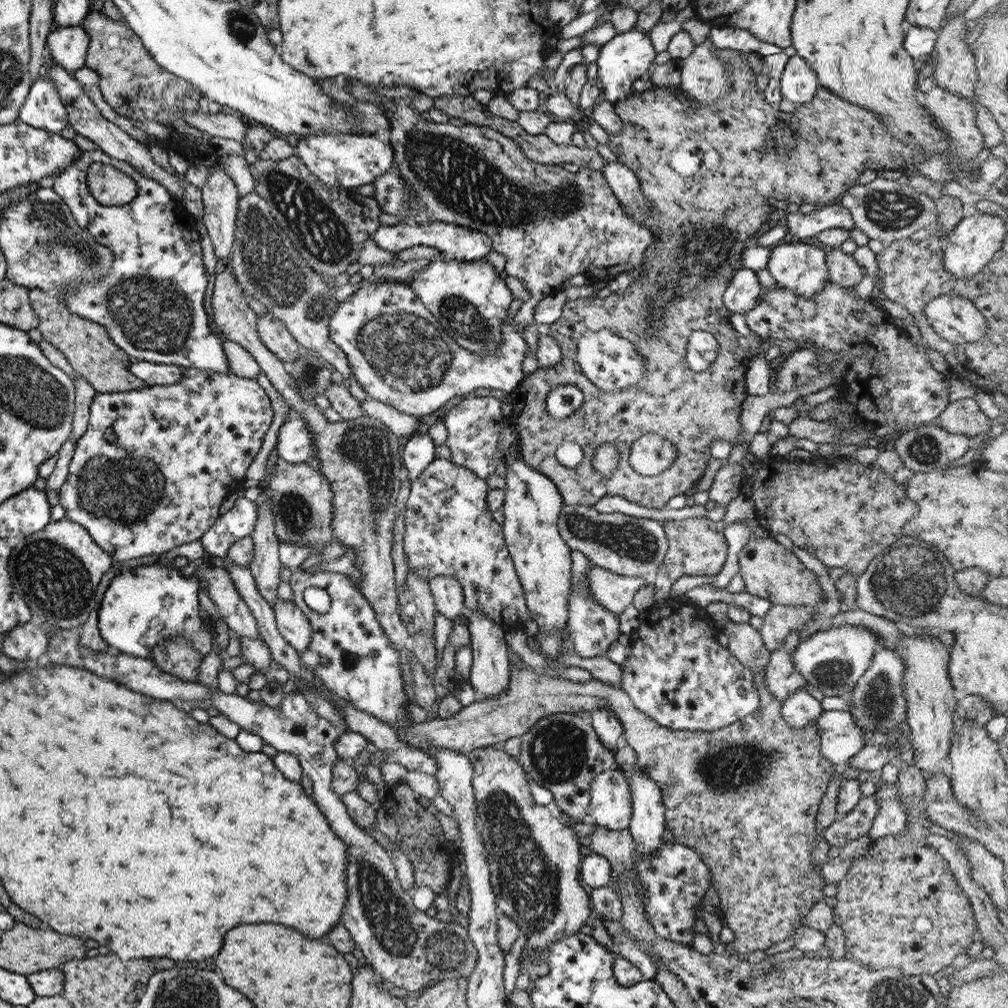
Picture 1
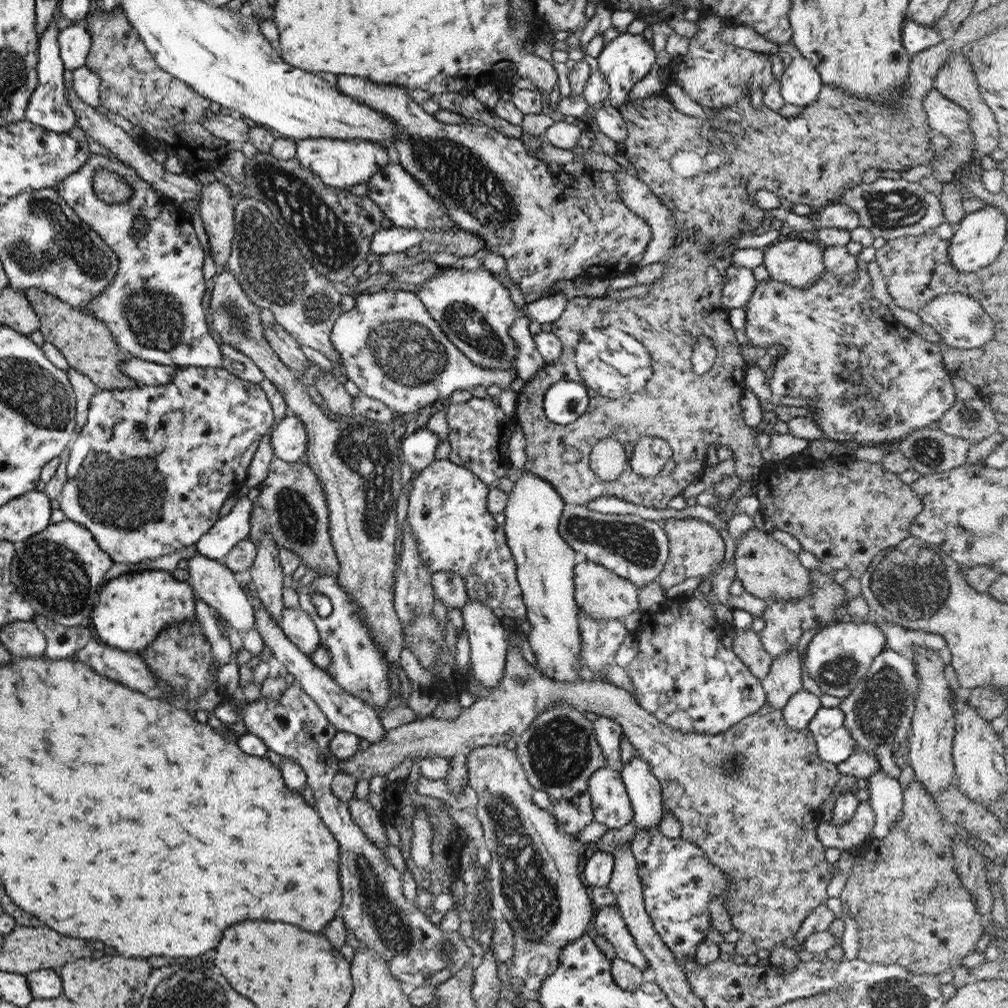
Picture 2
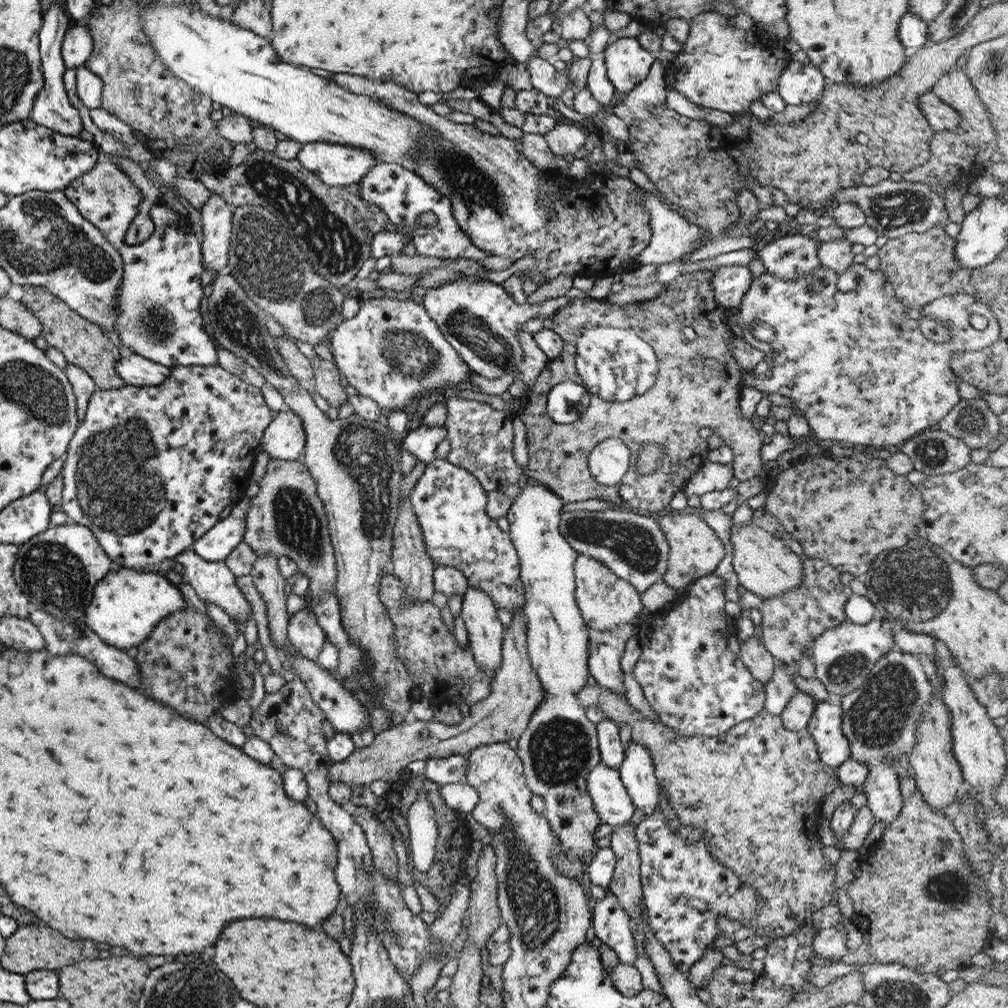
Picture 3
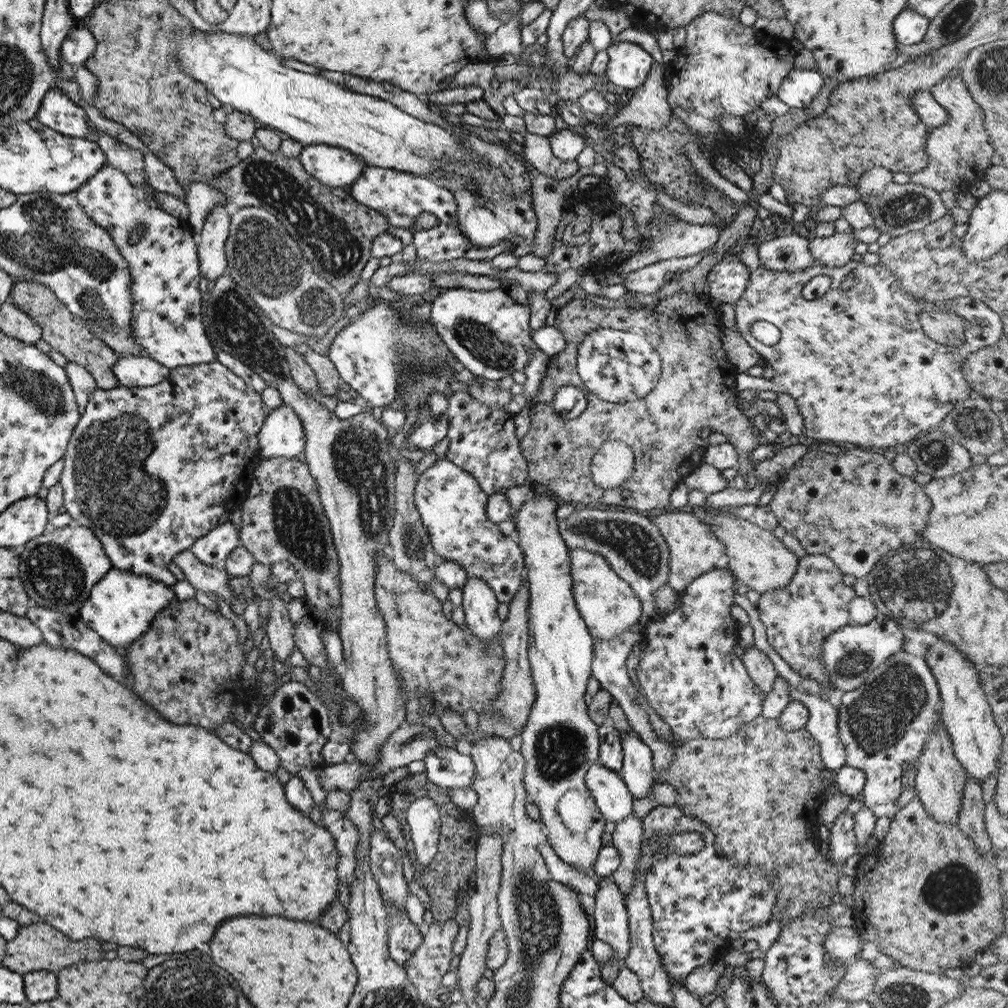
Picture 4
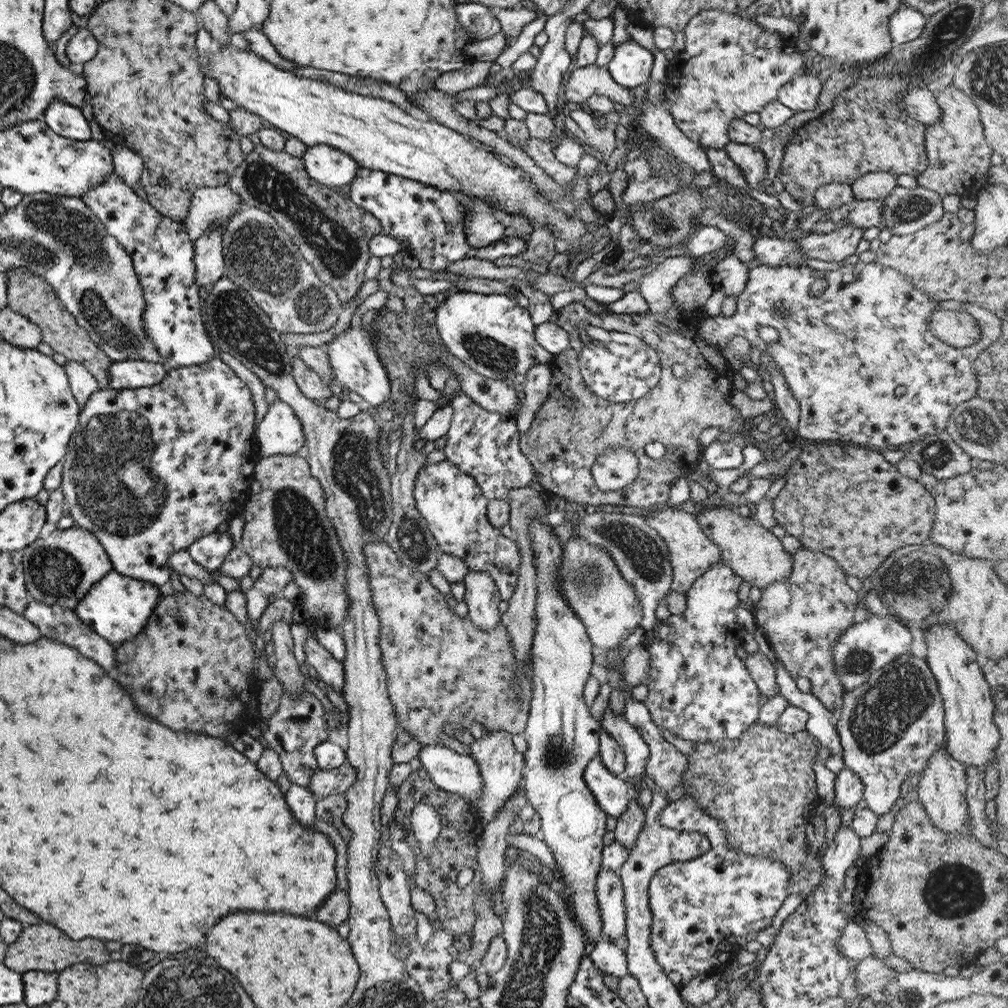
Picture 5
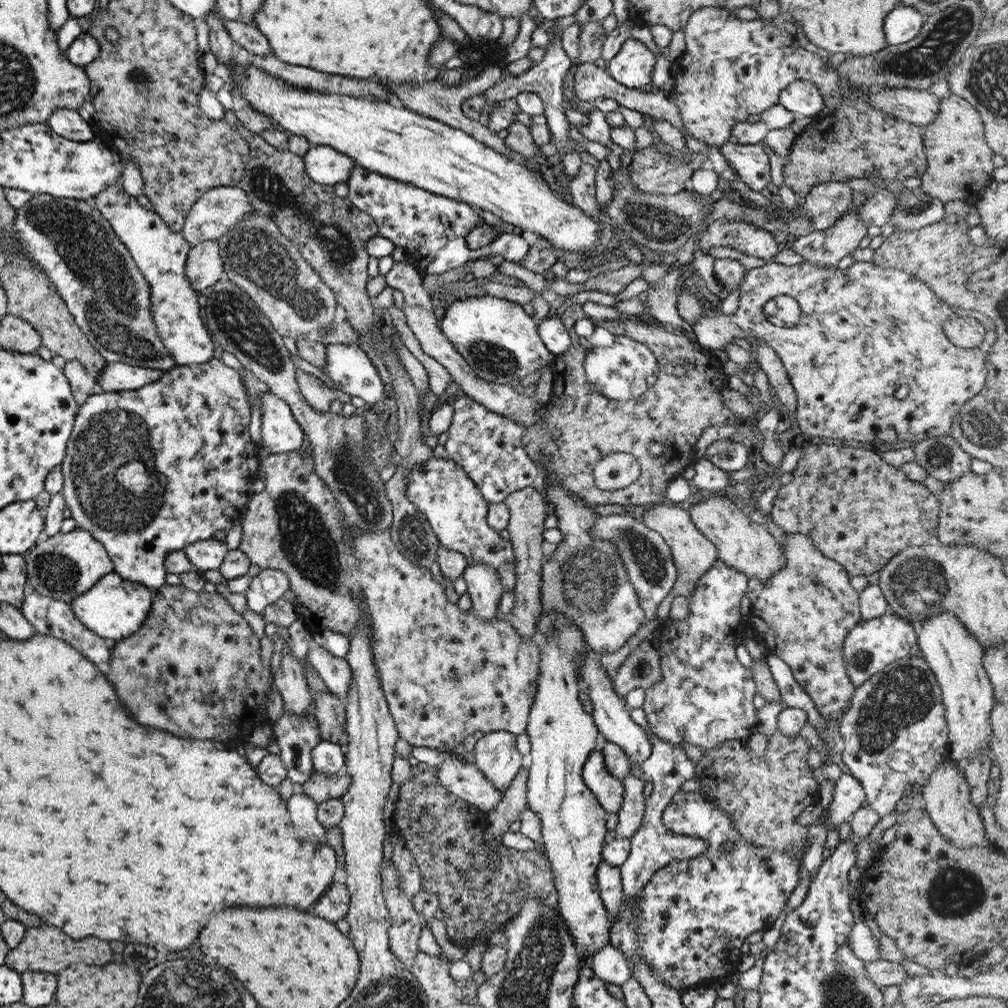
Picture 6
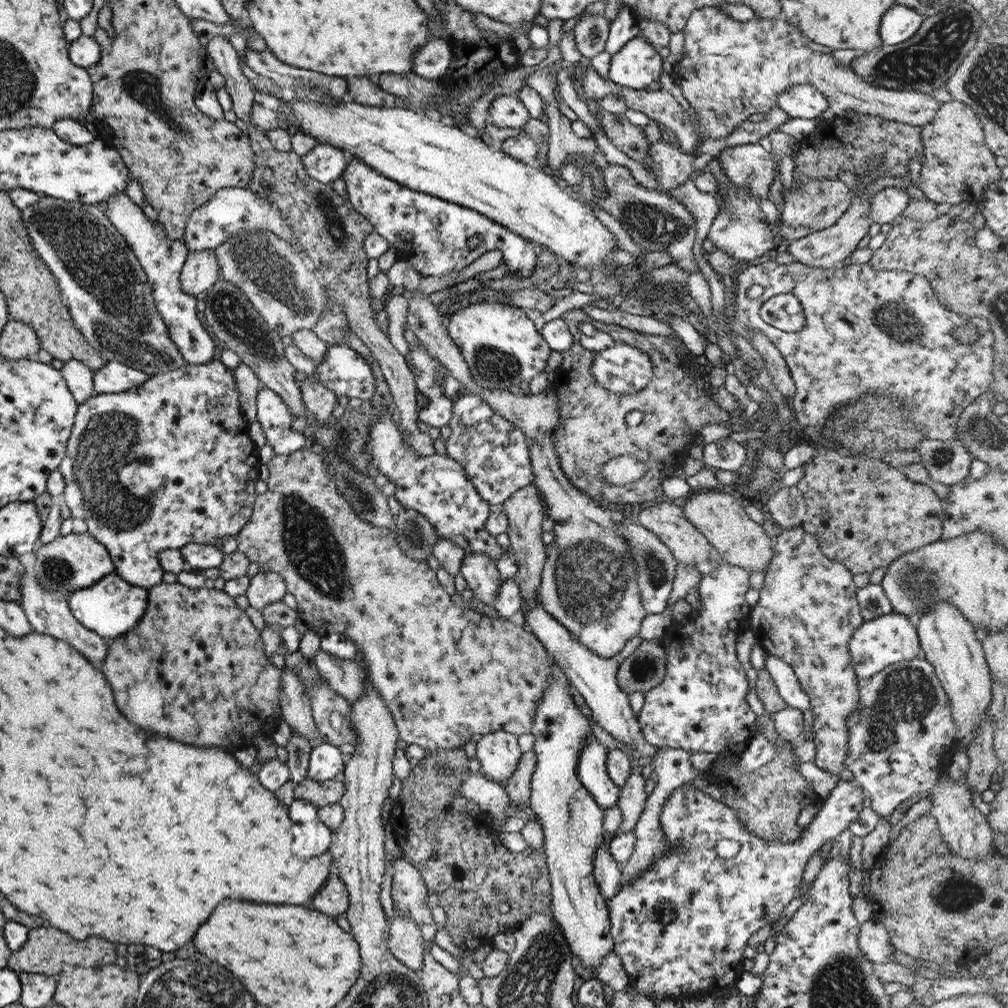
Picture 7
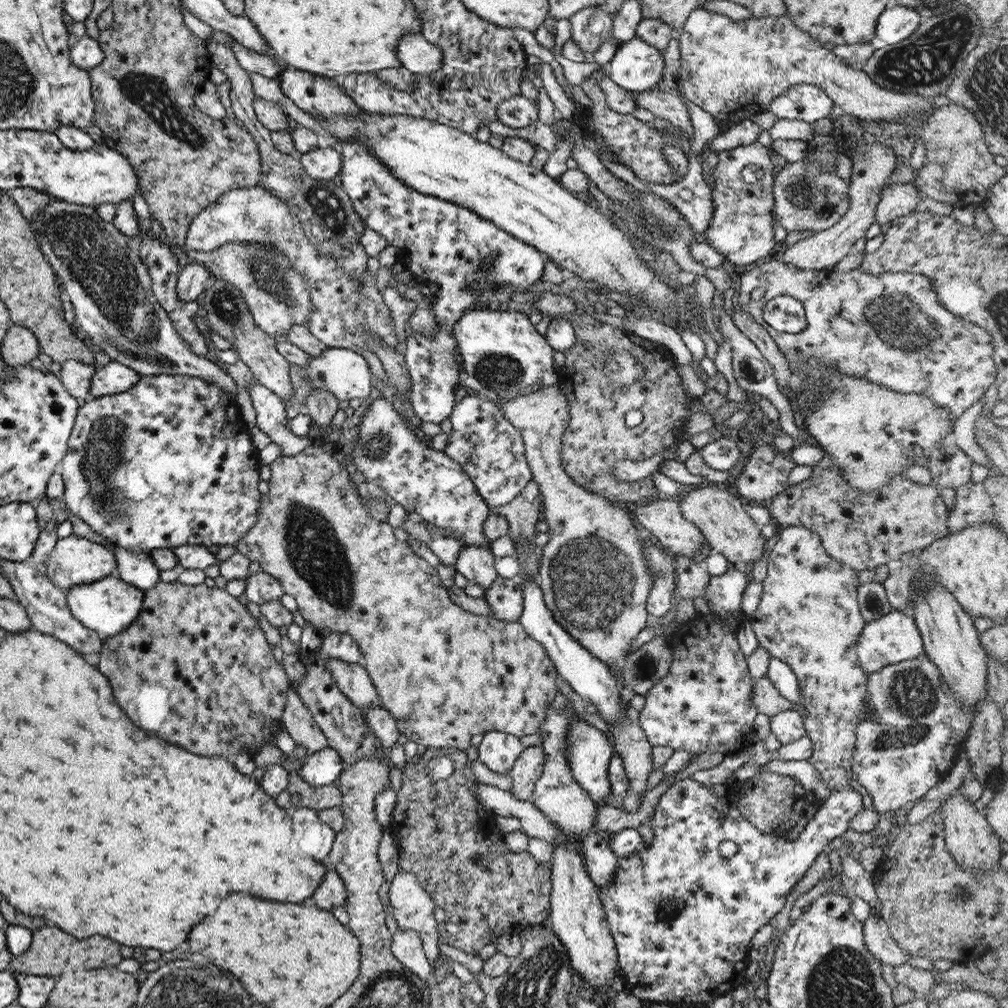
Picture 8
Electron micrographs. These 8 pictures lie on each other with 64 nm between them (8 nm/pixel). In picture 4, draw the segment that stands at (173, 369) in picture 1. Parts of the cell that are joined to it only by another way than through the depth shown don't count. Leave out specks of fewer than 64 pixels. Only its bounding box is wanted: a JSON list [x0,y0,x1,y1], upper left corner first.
[111,356,169,387]

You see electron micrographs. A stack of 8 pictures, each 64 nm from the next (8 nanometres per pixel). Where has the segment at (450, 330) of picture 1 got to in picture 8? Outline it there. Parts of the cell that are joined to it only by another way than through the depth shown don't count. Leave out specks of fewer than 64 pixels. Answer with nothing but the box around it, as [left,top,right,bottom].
[453,305,557,402]

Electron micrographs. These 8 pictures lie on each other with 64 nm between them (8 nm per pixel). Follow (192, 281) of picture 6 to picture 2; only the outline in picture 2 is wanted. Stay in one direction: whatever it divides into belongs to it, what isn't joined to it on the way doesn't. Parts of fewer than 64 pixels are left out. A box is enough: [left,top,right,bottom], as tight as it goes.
[199,180,234,267]

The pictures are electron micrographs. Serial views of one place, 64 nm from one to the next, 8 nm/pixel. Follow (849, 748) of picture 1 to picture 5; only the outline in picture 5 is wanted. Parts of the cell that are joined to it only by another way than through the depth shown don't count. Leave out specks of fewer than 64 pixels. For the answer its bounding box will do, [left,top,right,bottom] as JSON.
[774,661,844,775]

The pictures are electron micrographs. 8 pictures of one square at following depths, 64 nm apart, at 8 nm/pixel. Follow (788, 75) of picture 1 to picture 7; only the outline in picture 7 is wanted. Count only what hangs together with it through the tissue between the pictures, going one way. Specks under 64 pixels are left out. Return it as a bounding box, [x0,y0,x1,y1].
[776,84,828,120]

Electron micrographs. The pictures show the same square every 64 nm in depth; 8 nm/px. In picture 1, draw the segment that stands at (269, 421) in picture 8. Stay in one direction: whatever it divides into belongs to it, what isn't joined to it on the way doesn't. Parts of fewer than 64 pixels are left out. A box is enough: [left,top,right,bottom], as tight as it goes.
[274,415,314,464]

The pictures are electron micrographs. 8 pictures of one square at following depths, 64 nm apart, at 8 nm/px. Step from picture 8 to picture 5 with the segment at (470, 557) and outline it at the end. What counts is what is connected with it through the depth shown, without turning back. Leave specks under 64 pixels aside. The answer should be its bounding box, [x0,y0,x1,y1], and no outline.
[463,571,500,630]

